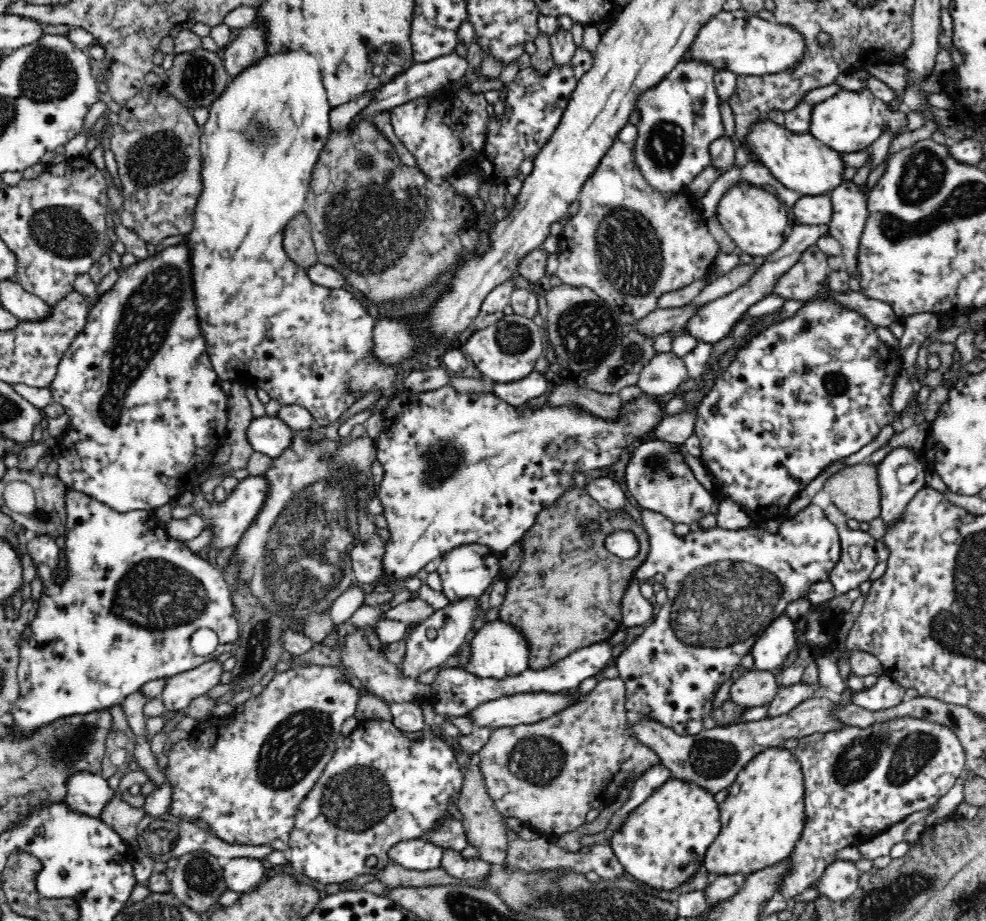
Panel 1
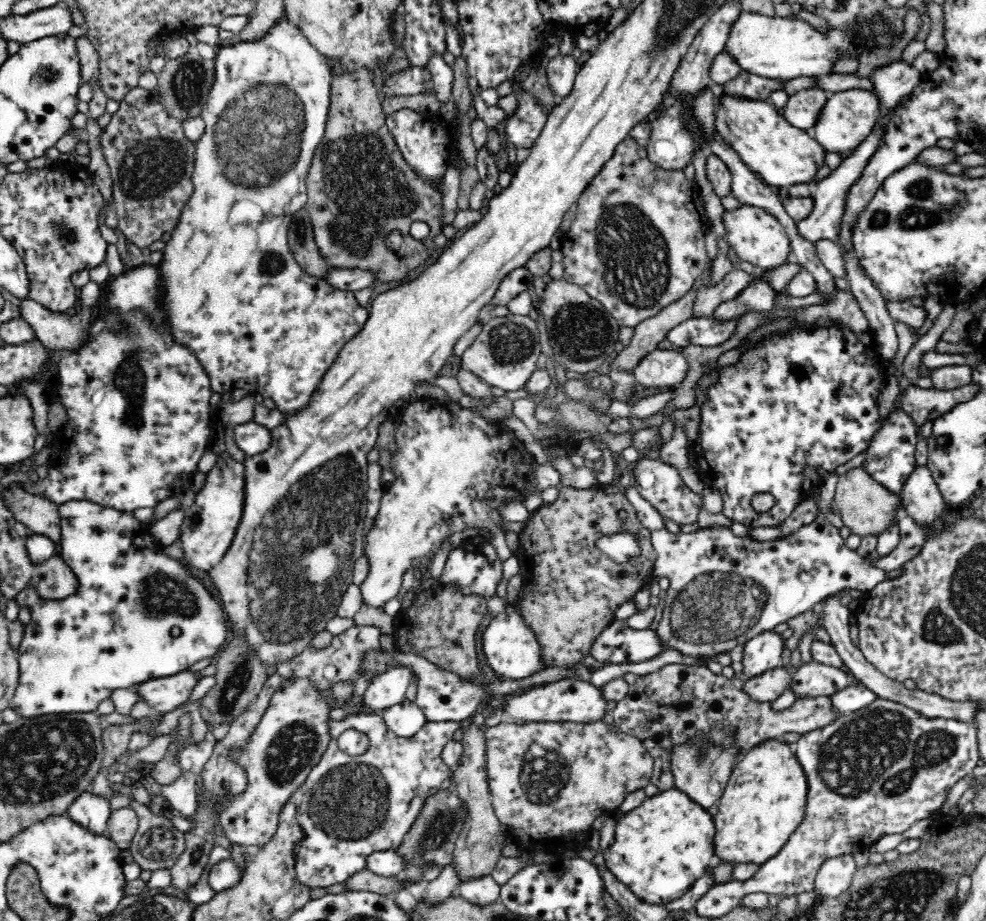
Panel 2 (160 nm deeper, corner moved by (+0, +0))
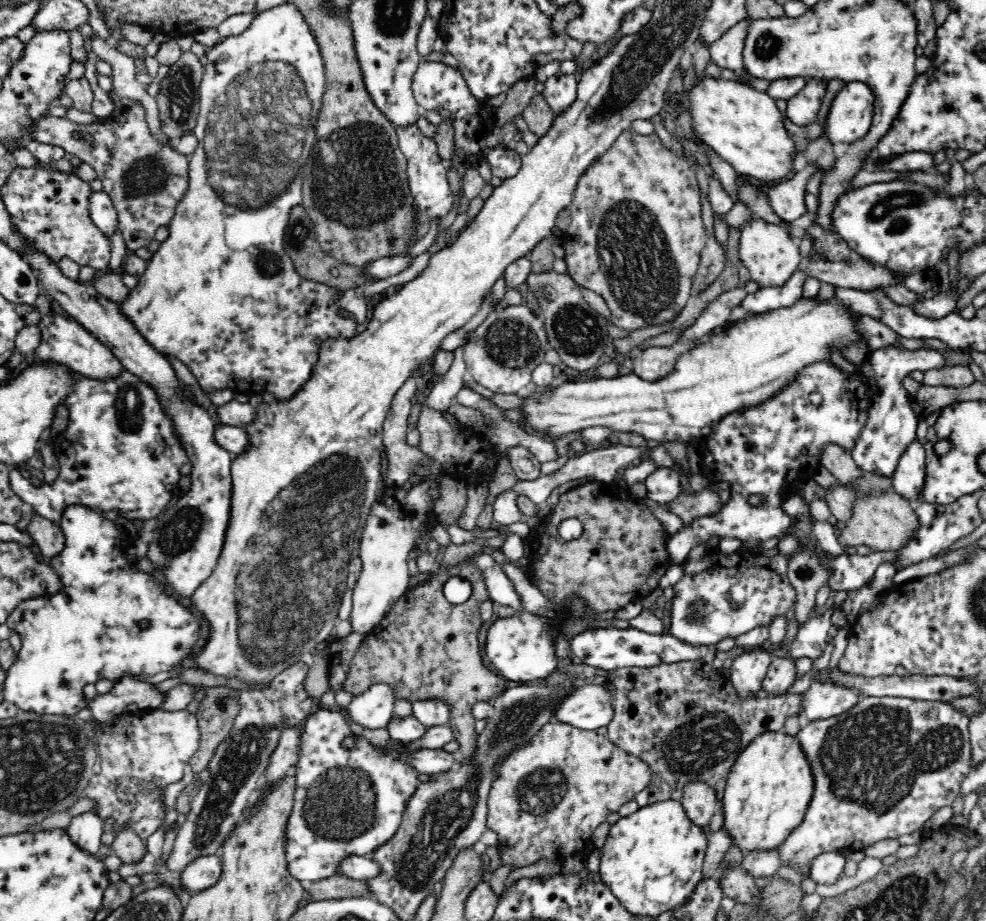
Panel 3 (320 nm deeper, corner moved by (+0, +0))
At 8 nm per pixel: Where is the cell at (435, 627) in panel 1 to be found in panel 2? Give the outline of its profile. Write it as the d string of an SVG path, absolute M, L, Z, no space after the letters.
M392 667L384 674L375 676L362 694L363 711L382 715L387 708L400 704L405 699L410 680L410 667Z

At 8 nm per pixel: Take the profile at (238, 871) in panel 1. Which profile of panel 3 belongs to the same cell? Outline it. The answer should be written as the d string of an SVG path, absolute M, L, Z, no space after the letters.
M218 855L198 856L178 872L180 886L189 893L196 893L214 884L220 875Z

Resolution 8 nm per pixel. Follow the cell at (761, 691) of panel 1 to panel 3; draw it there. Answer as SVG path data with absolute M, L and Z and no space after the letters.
M773 656L768 667L765 679L762 681L763 689L770 695L781 695L796 680L795 660L784 656Z

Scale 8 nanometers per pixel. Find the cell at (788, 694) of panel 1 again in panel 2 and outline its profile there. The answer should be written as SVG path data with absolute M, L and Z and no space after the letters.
M813 660L801 662L798 668L793 669L789 686L797 698L800 696L814 698L814 696L830 697L836 691L859 684L859 680L850 672Z

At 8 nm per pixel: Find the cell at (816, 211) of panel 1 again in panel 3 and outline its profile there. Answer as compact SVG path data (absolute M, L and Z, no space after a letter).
M808 164L791 180L783 181L770 188L766 193L766 201L774 211L774 215L780 217L782 221L792 222L807 212L804 186L815 172L817 168Z

